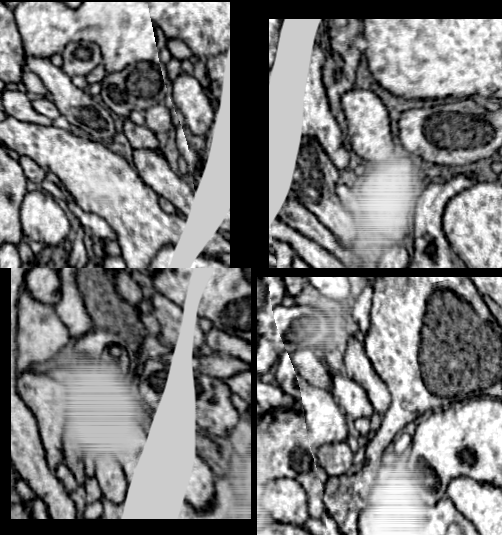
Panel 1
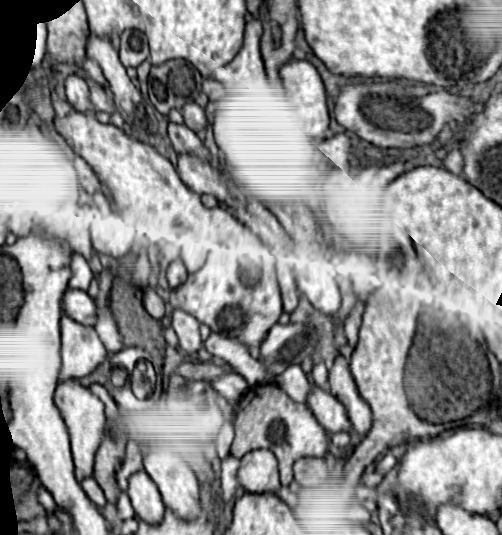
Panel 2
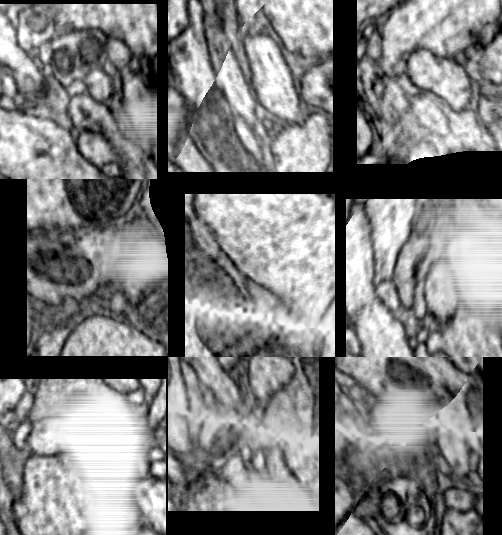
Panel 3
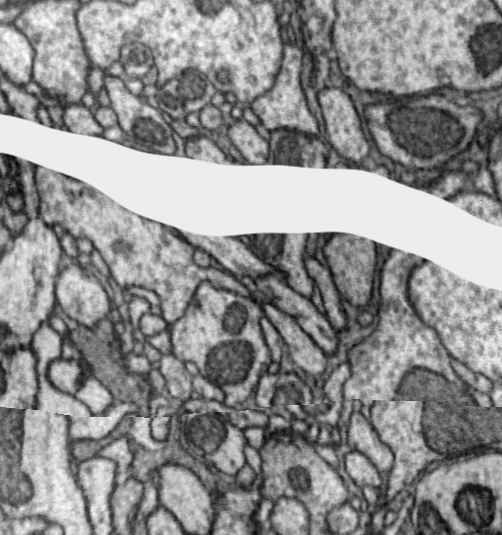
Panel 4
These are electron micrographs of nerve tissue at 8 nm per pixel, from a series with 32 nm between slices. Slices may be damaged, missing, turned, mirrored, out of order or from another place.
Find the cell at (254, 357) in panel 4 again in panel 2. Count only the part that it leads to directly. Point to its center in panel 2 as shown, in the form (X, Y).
(236, 288)

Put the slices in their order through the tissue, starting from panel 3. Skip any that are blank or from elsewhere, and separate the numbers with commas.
3, 2, 1, 4

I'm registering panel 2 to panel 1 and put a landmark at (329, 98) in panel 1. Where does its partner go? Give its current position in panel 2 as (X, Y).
(267, 71)

